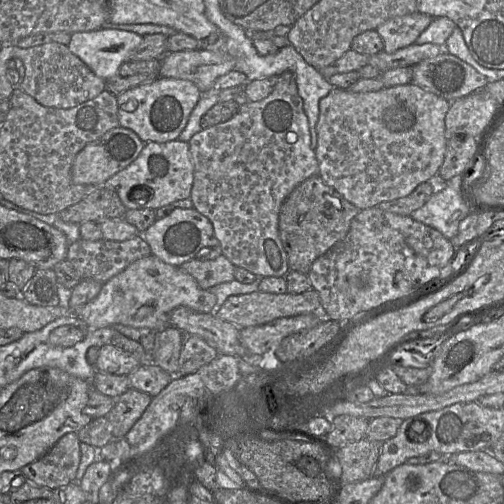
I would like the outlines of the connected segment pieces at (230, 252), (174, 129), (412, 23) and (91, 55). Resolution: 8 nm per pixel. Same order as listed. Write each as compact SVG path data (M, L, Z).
M286 71L280 74L273 91L266 98L256 102L250 101L241 105L239 110L229 120L202 128L190 138L188 144L194 168L193 184L189 198L193 202L193 207L211 221L215 236L220 242L222 254L229 259L234 266L242 267L257 277L285 277L290 269L287 254L278 230L281 205L299 184L312 176L319 176L319 164L315 151L311 148L308 117L304 111L303 100L298 93L294 73Z
M158 77L117 96L119 126L134 131L144 143L176 140L201 95L202 92L189 80Z
M421 12L395 17L376 28L384 42L383 52L394 53L415 43L418 36L429 26L433 17Z
M100 28L98 30L71 34L68 48L98 77L106 81L116 74L123 63L132 62L128 61L129 54L140 45L142 38L143 36L132 31Z

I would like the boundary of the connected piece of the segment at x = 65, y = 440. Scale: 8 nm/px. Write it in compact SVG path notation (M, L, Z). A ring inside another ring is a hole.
M67 433L43 457L21 471L37 486L52 490L67 486L76 479L81 459L80 443L77 433Z

